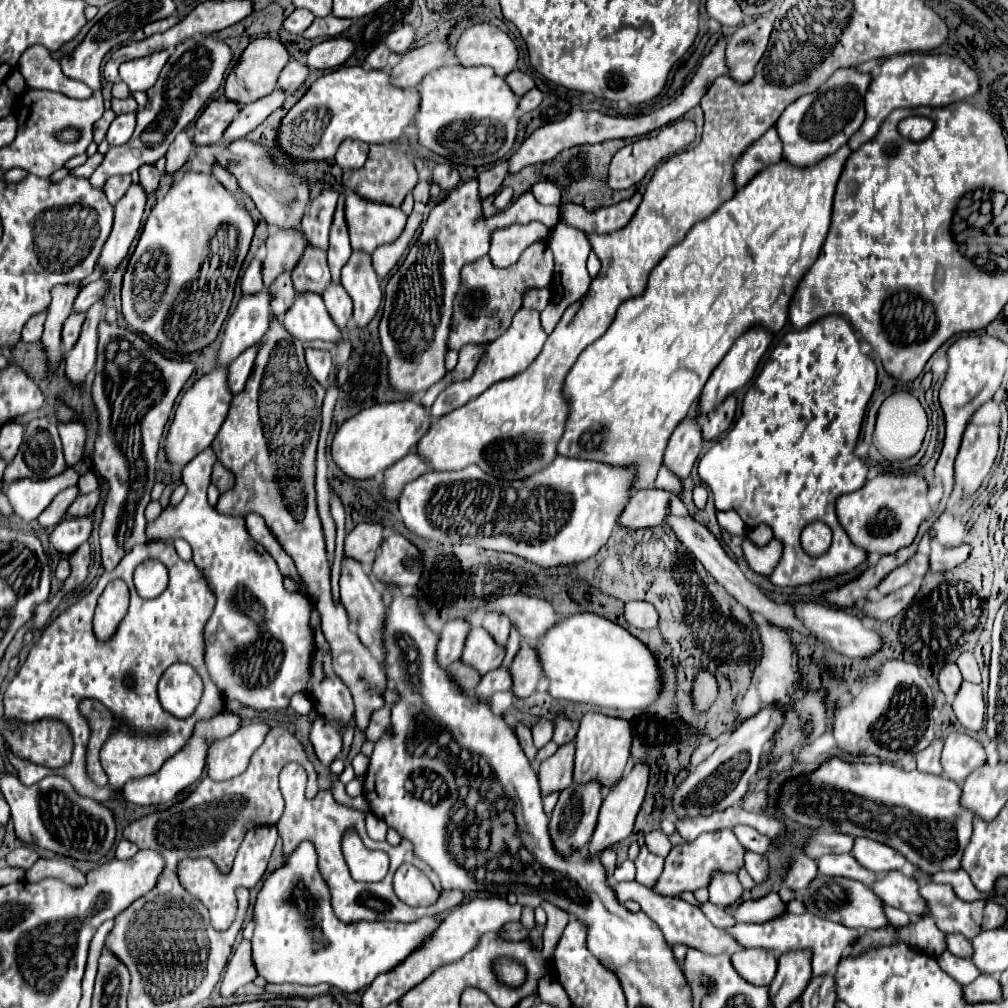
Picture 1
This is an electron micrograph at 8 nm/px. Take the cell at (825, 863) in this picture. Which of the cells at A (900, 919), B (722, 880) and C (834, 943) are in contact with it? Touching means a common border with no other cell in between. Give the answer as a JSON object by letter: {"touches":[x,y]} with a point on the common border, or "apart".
{"A":"apart","B":"apart","C":"apart"}

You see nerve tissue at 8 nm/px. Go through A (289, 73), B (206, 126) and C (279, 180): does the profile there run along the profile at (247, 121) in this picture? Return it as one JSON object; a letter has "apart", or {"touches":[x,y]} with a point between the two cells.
{"A":{"touches":[283,89]},"B":{"touches":[230,123]},"C":{"touches":[234,140]}}

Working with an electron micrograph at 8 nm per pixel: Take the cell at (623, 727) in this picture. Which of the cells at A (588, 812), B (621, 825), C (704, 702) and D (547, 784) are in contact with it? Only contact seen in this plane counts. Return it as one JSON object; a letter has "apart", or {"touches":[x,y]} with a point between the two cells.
{"A":{"touches":[590,780]},"B":{"touches":[620,778]},"C":"apart","D":{"touches":[574,759]}}

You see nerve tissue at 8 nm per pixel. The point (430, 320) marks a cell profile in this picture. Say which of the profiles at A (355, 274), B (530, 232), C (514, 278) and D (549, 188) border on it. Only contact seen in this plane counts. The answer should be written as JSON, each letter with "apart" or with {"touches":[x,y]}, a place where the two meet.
{"A":{"touches":[383,298]},"B":{"touches":[515,224]},"C":{"touches":[462,268]},"D":{"touches":[542,203]}}

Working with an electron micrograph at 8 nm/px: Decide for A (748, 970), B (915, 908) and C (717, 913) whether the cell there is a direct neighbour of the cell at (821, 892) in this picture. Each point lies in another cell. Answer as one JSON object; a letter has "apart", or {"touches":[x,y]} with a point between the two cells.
{"A":"apart","B":{"touches":[874,894]},"C":"apart"}

